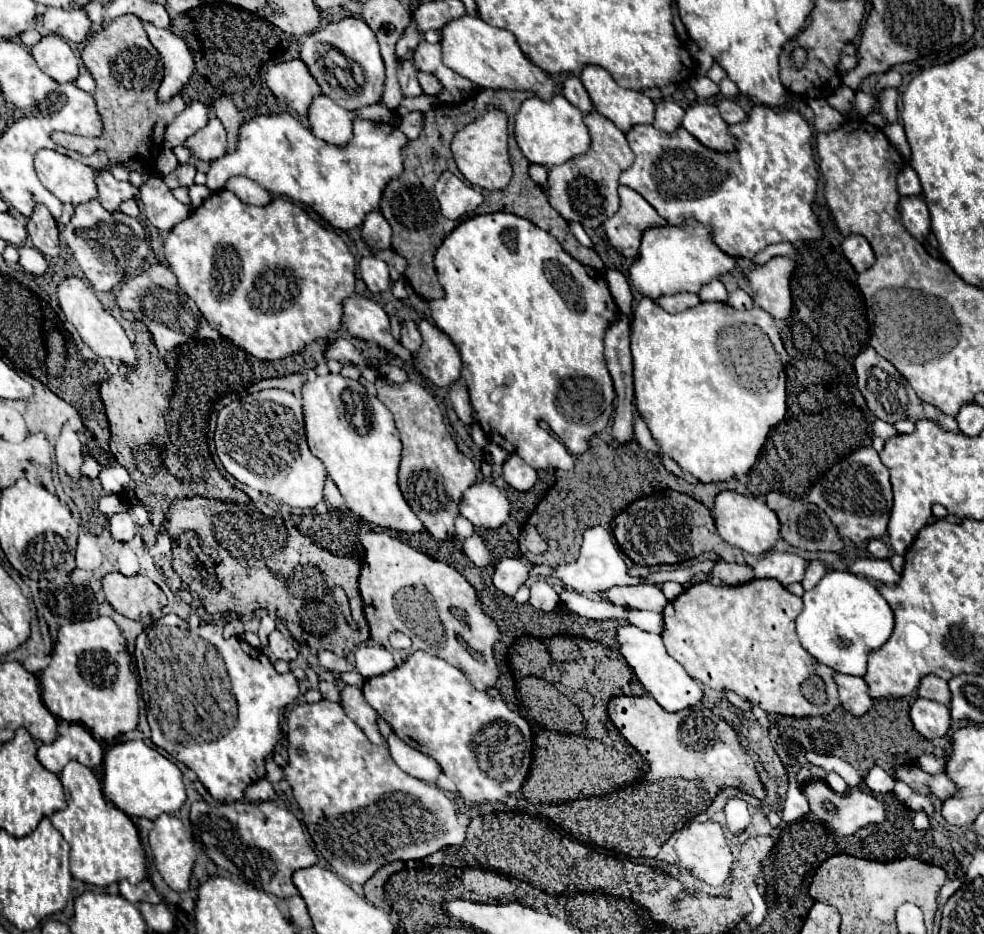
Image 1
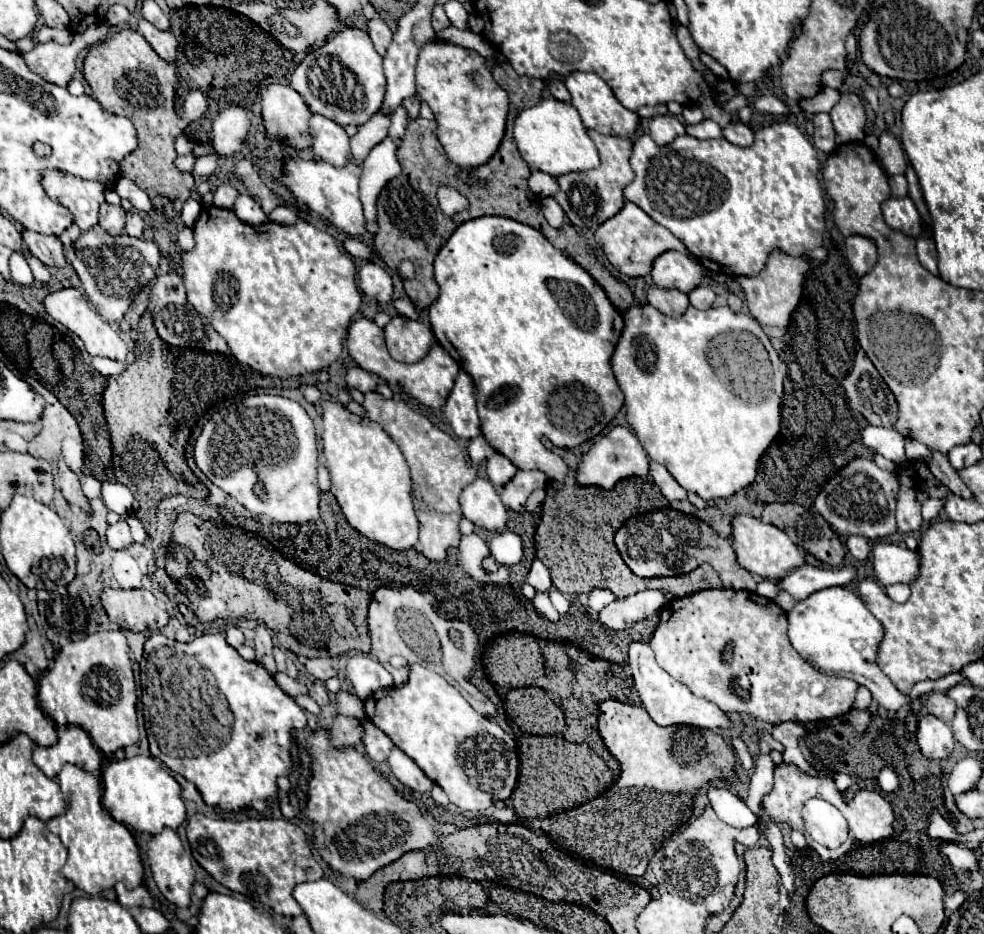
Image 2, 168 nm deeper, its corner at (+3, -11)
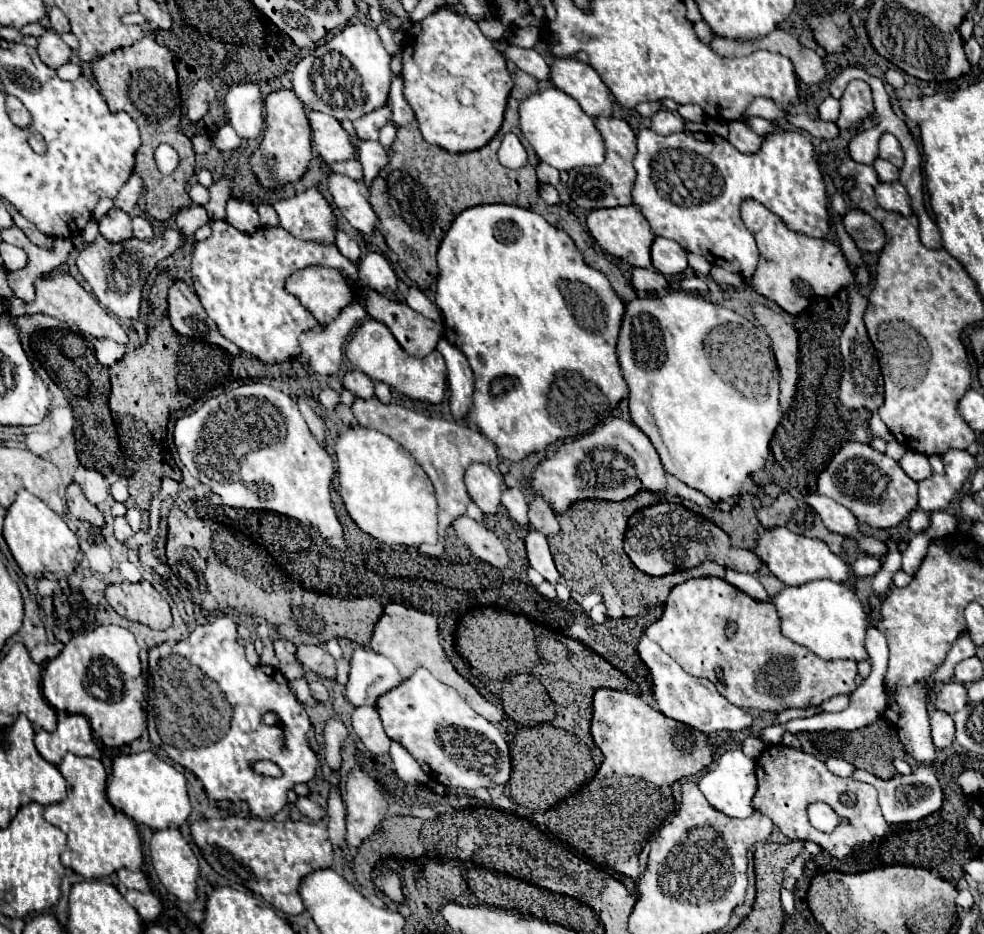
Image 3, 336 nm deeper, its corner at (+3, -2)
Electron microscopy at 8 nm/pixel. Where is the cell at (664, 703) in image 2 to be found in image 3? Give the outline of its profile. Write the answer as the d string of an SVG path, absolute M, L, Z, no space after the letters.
M648 637L640 639L638 645L638 653L642 657L642 661L646 663L646 667L652 673L654 679L654 705L660 713L664 713L670 719L676 719L696 731L702 733L718 733L718 731L744 731L752 725L752 717L746 709L740 709L736 705L732 705L724 695L720 695L716 691L716 687L708 681L708 679L698 679L688 675L670 655L666 655L660 645L656 645L654 641L650 641Z

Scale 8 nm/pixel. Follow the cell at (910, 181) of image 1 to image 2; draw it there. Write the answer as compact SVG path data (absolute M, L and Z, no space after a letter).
M902 174L898 176L890 176L890 188L892 188L892 196L896 198L904 198L908 196L908 184L906 184L906 178Z

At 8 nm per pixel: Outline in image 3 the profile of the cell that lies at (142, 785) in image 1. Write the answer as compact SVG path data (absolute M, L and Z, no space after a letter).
M152 751L116 757L106 793L108 801L116 809L126 813L136 823L148 825L150 829L180 827L192 813L192 803L188 799L188 789L186 789L186 777L166 761L158 759Z

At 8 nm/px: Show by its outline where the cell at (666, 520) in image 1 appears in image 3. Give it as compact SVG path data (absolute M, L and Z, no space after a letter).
M658 503L636 511L628 521L624 551L640 571L654 577L686 571L702 561L716 561L718 565L738 573L756 573L762 567L762 561L754 551L732 547L728 535L718 525L686 509L684 505L674 503Z

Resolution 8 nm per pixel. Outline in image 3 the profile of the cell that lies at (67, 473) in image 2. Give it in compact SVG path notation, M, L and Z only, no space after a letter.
M72 483L68 487L66 501L68 501L68 511L72 517L76 517L78 521L90 523L92 527L104 527L102 513L92 503L88 503L88 499L84 497L84 493L80 491L80 487L76 483Z

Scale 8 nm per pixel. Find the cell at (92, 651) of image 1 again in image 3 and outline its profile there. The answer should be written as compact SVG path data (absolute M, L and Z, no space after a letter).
M116 625L96 627L88 635L74 637L56 659L46 663L42 673L42 693L54 709L88 717L94 733L106 747L128 745L136 741L146 727L142 709L146 683L142 681L138 653L140 647L128 629Z

